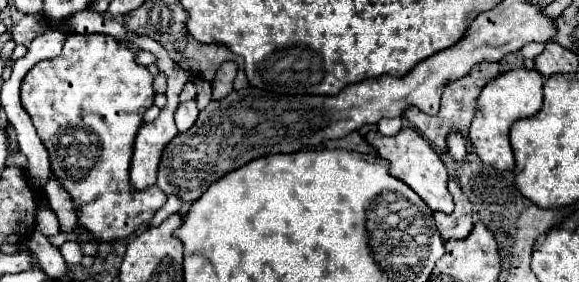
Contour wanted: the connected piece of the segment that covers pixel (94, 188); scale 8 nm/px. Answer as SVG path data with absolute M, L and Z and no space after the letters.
M70 33L64 51L58 59L48 59L30 69L22 81L20 99L24 111L30 115L38 137L50 153L52 175L60 181L64 191L76 205L78 225L86 229L96 241L126 239L140 225L146 225L154 213L166 203L166 195L156 187L136 191L130 185L130 159L134 139L142 127L142 117L154 103L154 77L150 71L134 61L134 51L110 35L78 35Z

